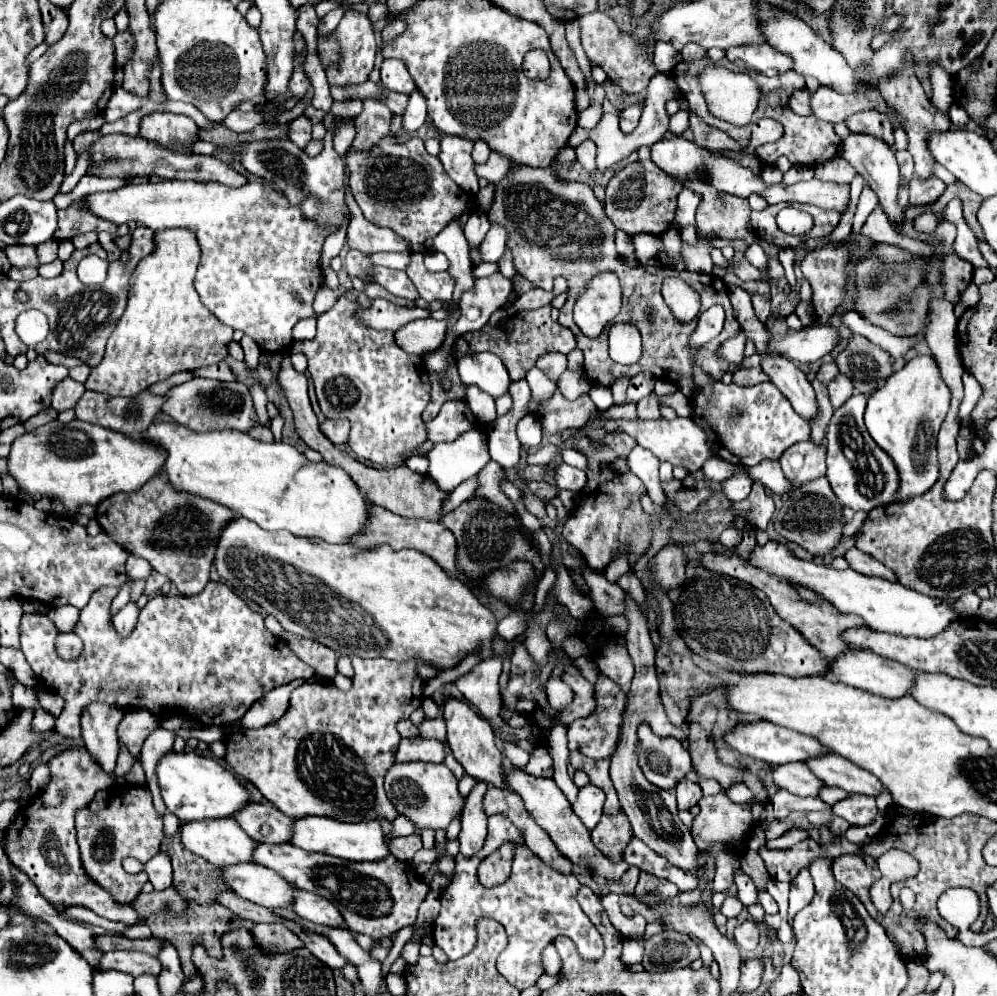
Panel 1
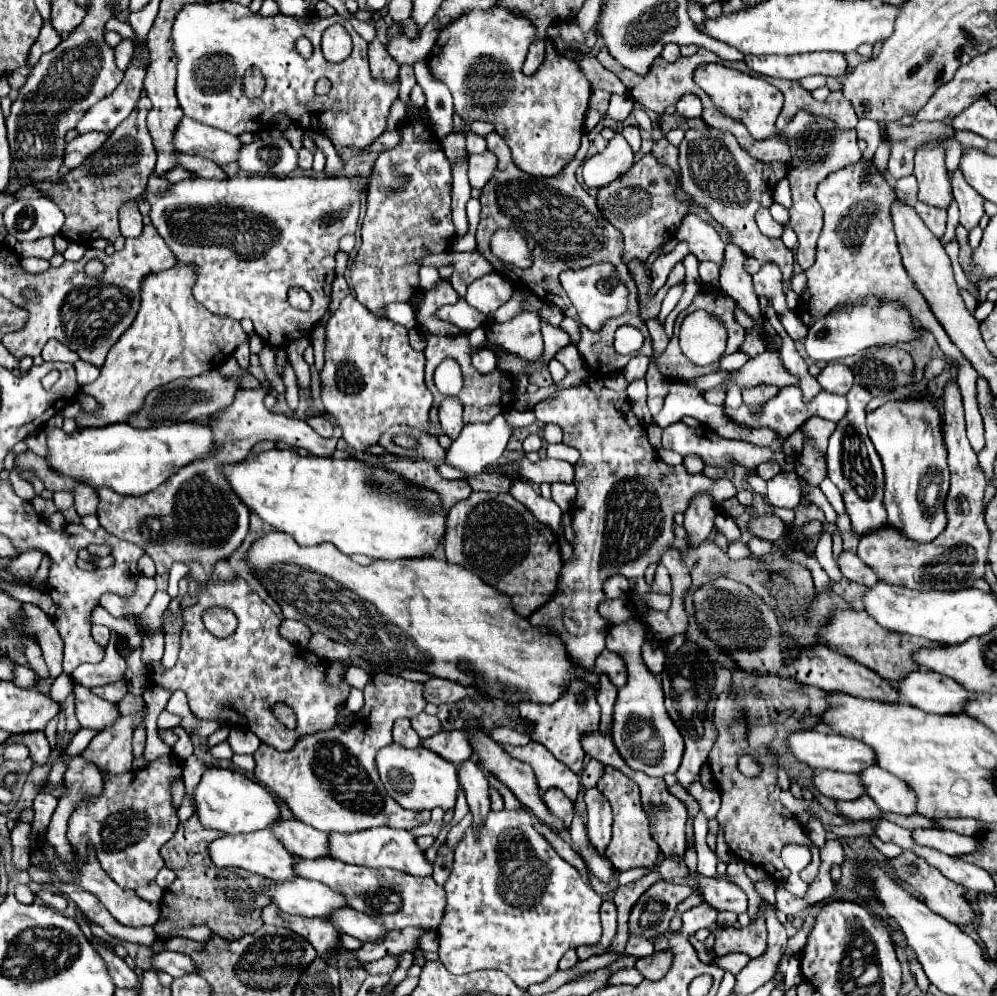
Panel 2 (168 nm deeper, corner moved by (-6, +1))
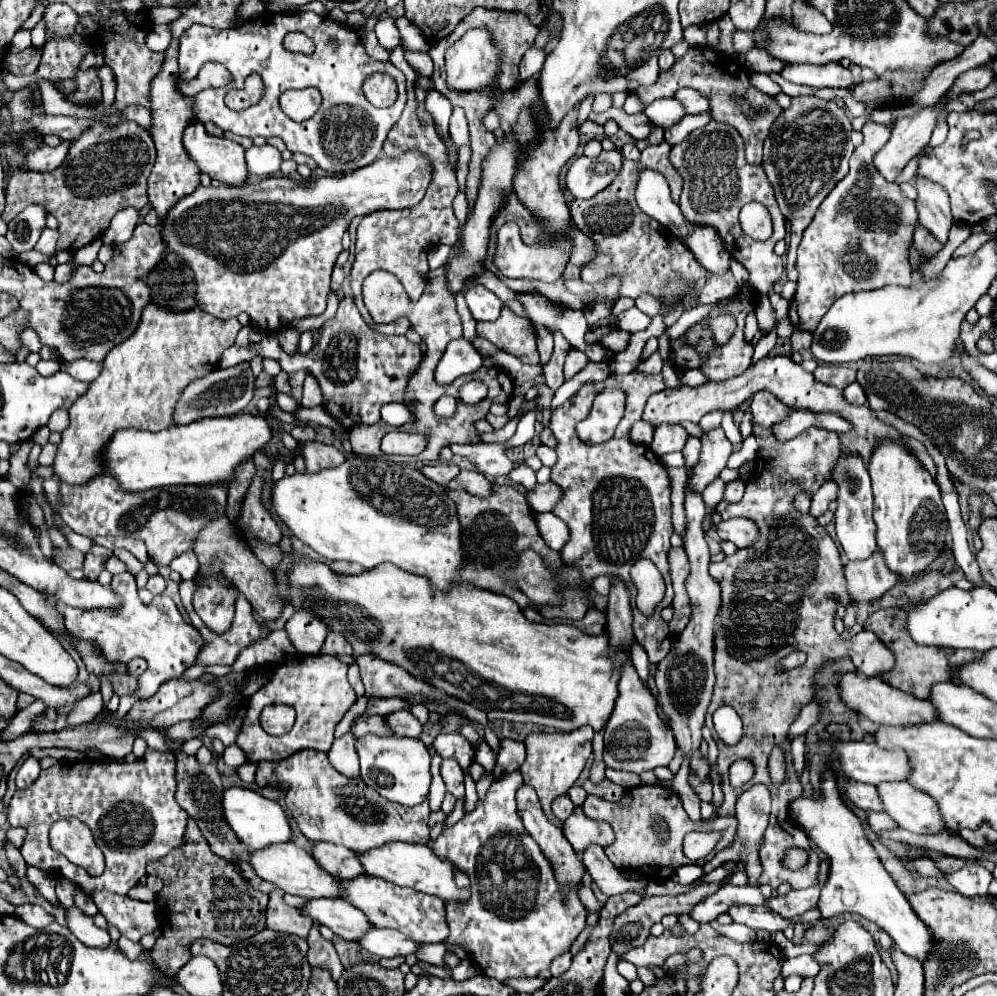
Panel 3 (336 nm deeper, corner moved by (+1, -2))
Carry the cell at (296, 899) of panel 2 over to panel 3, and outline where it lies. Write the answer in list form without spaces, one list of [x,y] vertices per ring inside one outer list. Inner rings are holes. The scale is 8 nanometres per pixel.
[[[309,898],[299,910],[305,918],[331,928],[343,940],[355,942],[371,926],[365,914],[343,898]]]

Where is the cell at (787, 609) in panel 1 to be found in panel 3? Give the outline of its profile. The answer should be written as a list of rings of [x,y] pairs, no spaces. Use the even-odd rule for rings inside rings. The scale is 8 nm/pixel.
[[[887,608],[887,610],[877,610],[873,612],[865,626],[865,630],[871,630],[877,634],[877,638],[895,654],[895,666],[891,672],[883,672],[881,678],[891,684],[893,688],[899,688],[907,694],[913,694],[915,698],[927,698],[929,696],[929,688],[935,682],[945,682],[945,680],[953,680],[959,684],[959,680],[955,678],[955,670],[963,664],[969,662],[969,658],[973,660],[979,652],[973,650],[953,650],[953,648],[939,648],[939,646],[919,646],[915,644],[909,634],[905,632],[905,610],[903,608]]]

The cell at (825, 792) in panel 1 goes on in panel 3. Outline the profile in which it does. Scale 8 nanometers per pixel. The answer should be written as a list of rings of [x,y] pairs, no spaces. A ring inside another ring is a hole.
[[[867,812],[867,822],[869,822],[869,826],[871,826],[873,832],[897,828],[897,824],[885,812]]]

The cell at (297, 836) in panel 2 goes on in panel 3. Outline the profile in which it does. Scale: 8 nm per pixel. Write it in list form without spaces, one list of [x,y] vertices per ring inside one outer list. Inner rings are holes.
[[[311,842],[311,856],[321,868],[325,868],[325,872],[339,878],[355,878],[365,872],[357,856],[345,846],[331,842]]]

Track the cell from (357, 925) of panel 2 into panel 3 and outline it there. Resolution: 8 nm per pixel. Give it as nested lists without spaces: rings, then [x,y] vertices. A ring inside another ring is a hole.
[[[371,926],[359,940],[359,946],[363,946],[367,952],[379,956],[379,958],[393,958],[393,956],[407,956],[417,950],[417,942],[411,938],[405,938],[401,932],[391,928],[375,928]]]

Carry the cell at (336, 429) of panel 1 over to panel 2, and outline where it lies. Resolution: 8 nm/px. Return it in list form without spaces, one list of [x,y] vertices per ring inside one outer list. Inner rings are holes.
[[[310,417],[306,423],[308,423],[314,431],[318,431],[322,437],[332,437],[332,435],[334,435],[332,425],[330,425],[324,417]]]

